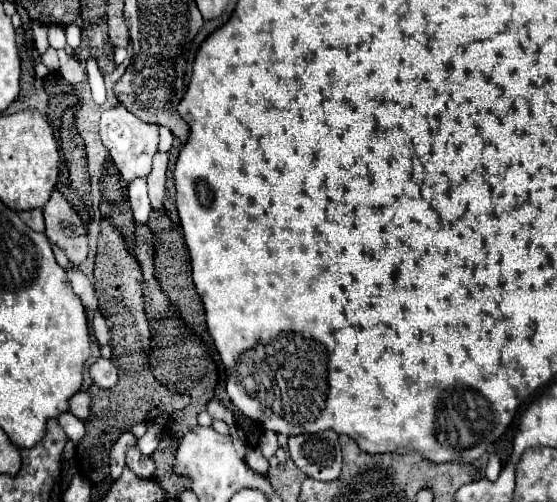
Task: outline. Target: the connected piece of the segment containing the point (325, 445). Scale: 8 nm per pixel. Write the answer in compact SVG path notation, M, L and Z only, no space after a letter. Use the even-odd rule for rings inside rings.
M334 431L288 437L288 453L296 467L312 479L334 481L342 469L342 453Z

